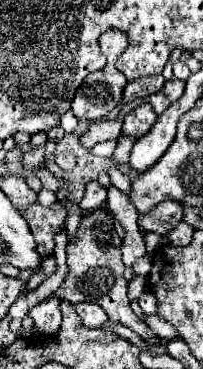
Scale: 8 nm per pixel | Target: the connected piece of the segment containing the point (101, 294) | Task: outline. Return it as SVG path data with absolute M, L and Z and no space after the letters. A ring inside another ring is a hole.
M95 210L89 216L85 216L77 228L77 234L69 238L67 242L67 266L69 272L63 280L63 284L57 290L57 296L61 300L67 300L71 304L79 302L95 302L103 306L107 316L113 322L125 324L133 332L137 332L145 342L149 344L161 344L157 334L153 334L129 306L127 298L127 280L123 278L123 262L121 262L121 238L115 232L113 218L105 210Z

